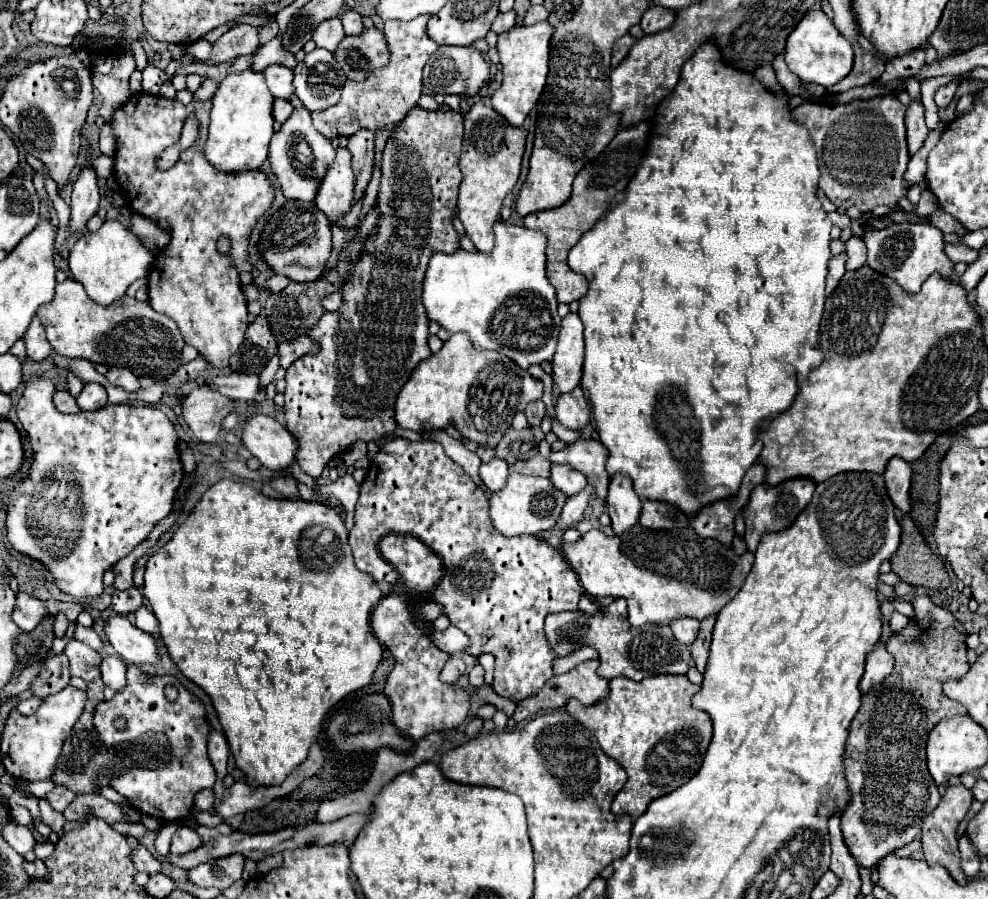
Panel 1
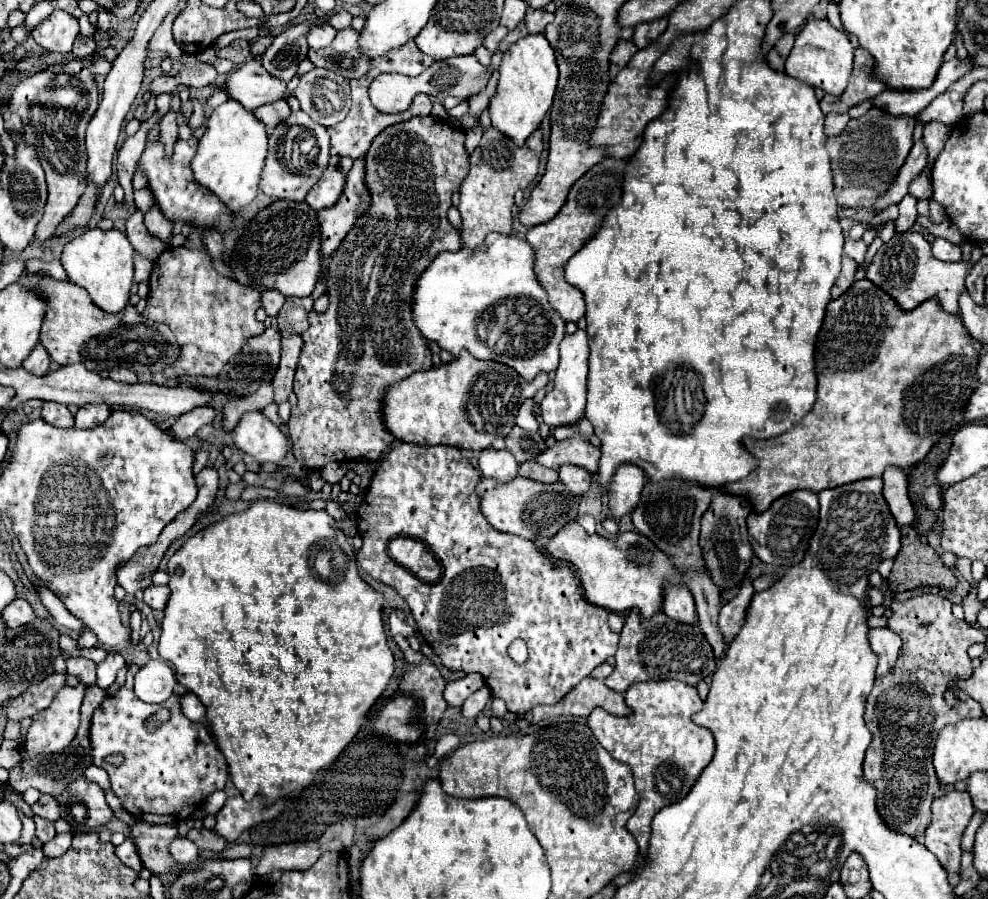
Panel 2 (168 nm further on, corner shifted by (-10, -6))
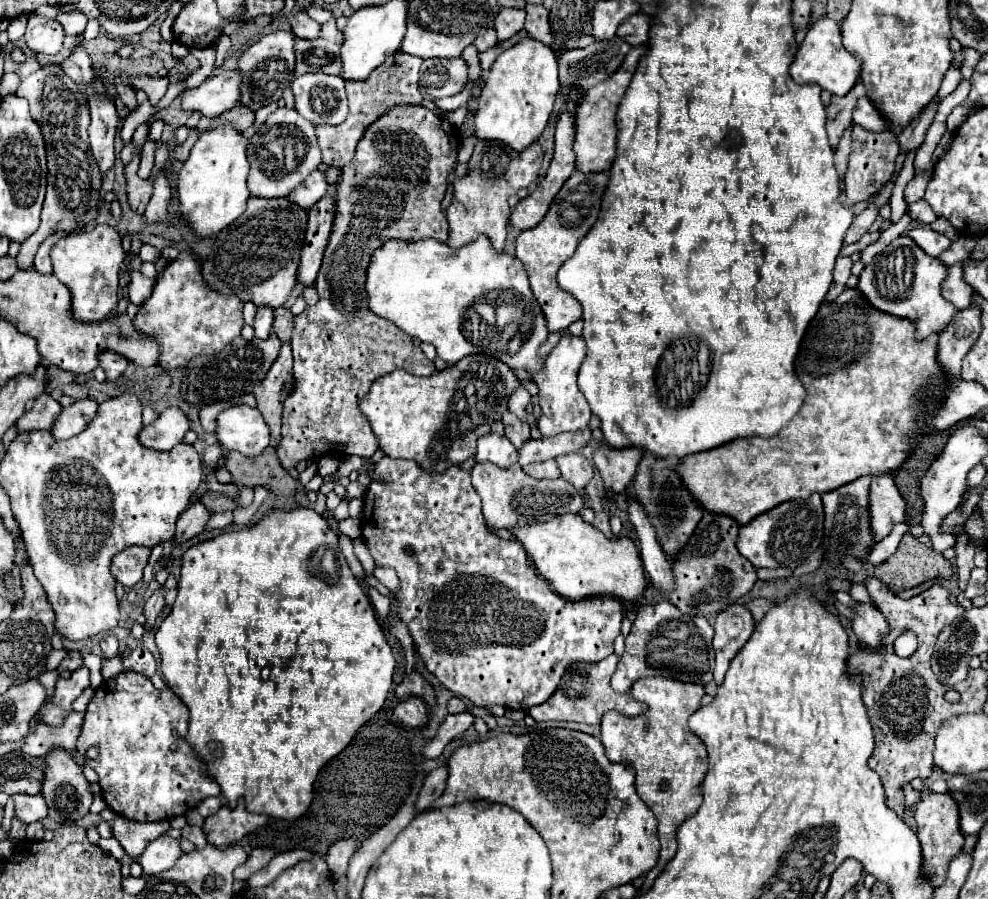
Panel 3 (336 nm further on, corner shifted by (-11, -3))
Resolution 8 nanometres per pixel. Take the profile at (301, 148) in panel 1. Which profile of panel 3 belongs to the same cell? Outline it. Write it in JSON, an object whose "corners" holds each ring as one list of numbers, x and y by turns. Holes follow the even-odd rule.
{"corners":[[288,107,276,109,266,119,266,123,258,127,258,131,250,137,248,157,250,157,248,189,254,197,288,197,300,183,304,183,304,179,312,171,316,171,322,165,322,153,318,147,314,125,308,119,304,119,296,109],[290,135,296,135,292,143],[276,141,280,141,280,151,276,149,278,147]]}

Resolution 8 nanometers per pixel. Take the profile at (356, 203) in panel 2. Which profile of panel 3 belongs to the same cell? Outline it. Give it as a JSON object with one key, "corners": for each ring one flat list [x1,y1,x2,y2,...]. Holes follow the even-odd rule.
{"corners":[[322,197,310,211,308,211,308,233,300,257,300,283,314,285,316,275,322,265,324,251,328,247,328,239,334,227,336,217,336,197]]}

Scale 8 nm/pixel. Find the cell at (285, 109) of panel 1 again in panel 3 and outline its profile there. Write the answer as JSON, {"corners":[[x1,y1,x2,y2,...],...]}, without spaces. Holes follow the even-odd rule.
{"corners":[[236,107,236,109,230,109,226,113,222,113,220,117,214,119,214,123,210,127,216,127,216,125,222,125,224,121,236,125,240,131,248,131,250,127,254,127,254,111,248,109,248,107]]}

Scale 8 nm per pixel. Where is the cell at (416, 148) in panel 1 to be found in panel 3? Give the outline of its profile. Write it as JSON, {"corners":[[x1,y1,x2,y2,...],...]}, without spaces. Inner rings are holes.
{"corners":[[402,105,400,109,392,109,392,113,384,113,384,117,380,117,380,121,376,121,368,133,364,133,364,137,360,139,360,145,356,147,356,155,350,161,350,165,342,167,342,177,338,181,338,191,336,191,336,225,332,229,332,237,328,243,328,251,324,253,324,263,320,267,318,279,314,283,314,287,320,293,320,301,314,307,306,307,300,315,296,315,296,329,292,333,292,351,294,351,294,391,284,399,284,415,282,415,282,441,280,441,280,449,278,449,278,457,284,469,294,469,298,465,298,461,306,459,320,459,326,455,332,457,350,457,350,455,360,455,360,457,372,457,374,451,378,449,378,439,368,423,368,419,364,417,364,413,360,411,360,401,364,399,364,395,370,391,372,383,382,377,392,373,394,369,402,369,408,371,412,375,432,375,436,371,434,363,422,353,420,347,416,347,412,343,412,337,408,337,408,333,404,333,402,329,398,329,392,321,378,317,376,313,370,311,370,307,366,305,366,271,372,259,372,253,382,247,386,241,392,239,400,239,400,241,418,241,418,239,436,239,436,241,448,241,448,221,446,215,442,213,442,199,446,195,448,189,448,175,452,173,452,169,456,167,456,155,458,155,458,145,460,145,460,133,454,125,450,125,444,117,434,115,432,111,428,111,426,107,420,105]]}

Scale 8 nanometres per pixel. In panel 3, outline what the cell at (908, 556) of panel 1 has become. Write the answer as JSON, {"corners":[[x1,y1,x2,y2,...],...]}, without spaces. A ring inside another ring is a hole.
{"corners":[[910,531,904,533,896,553,886,561,882,563,880,567,874,569,874,577,878,581,882,581,892,593,900,593,904,589,910,589,910,587,916,587,928,579,950,579,954,575,954,567,948,559,944,559,942,553,936,553,934,549,922,545]]}

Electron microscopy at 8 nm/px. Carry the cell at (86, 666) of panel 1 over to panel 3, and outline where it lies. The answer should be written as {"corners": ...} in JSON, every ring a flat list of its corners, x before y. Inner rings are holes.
{"corners":[[72,651,62,663,60,663,60,671,74,671,74,669,80,669,84,665,84,659,82,659,82,655,78,653,78,651]]}

